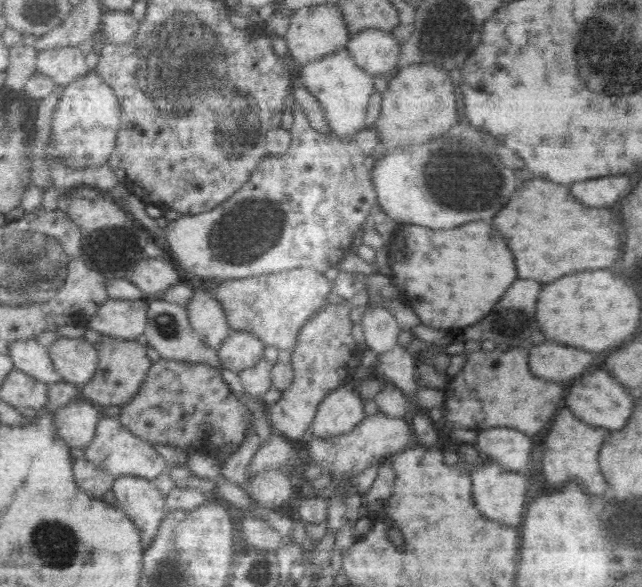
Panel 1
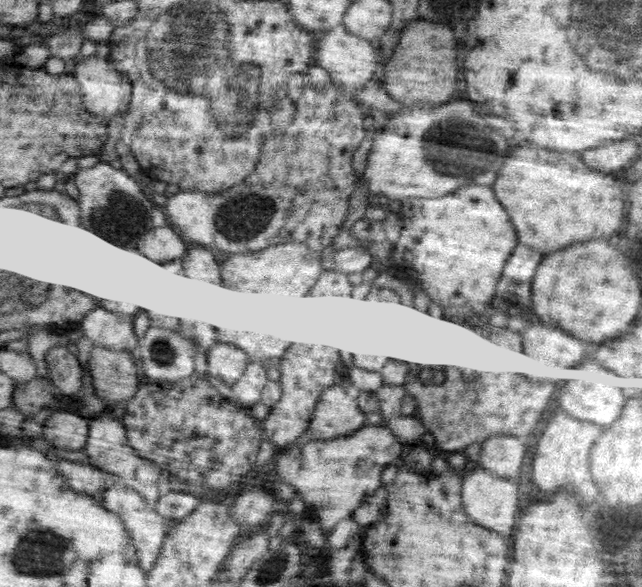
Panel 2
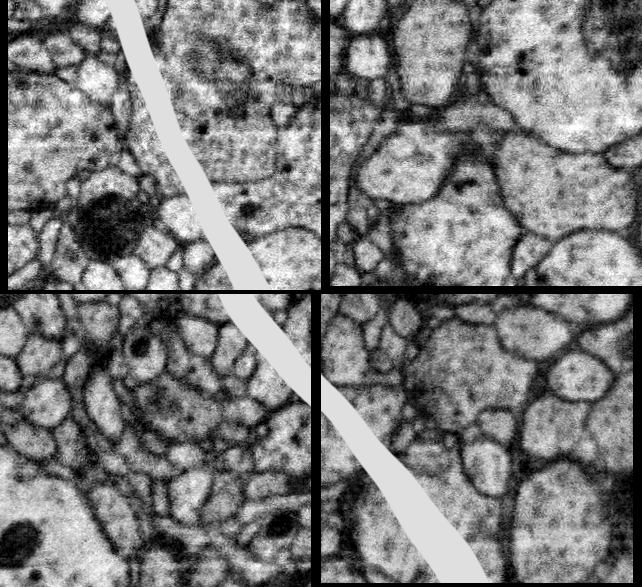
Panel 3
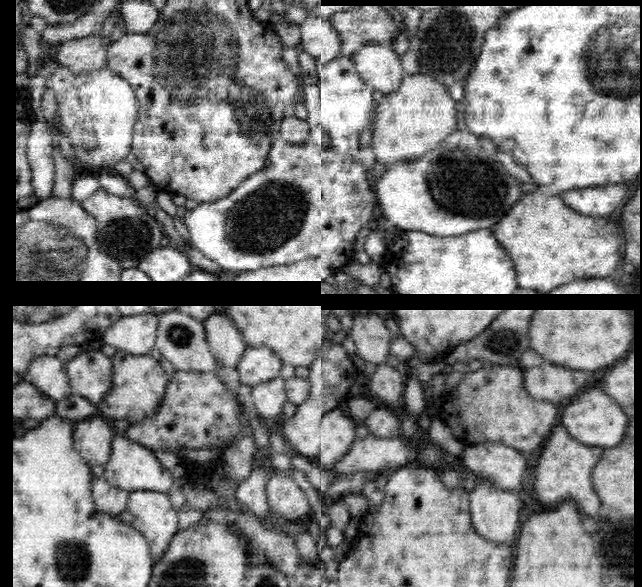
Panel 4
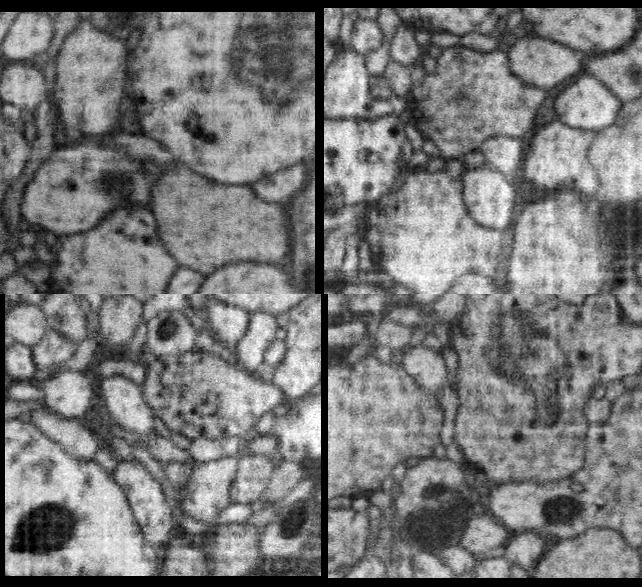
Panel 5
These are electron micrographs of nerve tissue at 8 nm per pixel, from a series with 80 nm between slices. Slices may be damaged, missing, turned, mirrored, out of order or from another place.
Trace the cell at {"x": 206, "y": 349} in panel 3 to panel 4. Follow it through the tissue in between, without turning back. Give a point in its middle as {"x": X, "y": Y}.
{"x": 260, "y": 366}

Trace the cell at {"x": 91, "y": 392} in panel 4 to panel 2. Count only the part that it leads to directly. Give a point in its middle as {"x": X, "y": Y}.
{"x": 64, "y": 369}

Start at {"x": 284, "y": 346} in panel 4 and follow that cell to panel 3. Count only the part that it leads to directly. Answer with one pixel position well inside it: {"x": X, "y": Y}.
{"x": 292, "y": 266}

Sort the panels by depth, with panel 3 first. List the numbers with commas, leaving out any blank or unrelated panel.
3, 5, 2, 1, 4

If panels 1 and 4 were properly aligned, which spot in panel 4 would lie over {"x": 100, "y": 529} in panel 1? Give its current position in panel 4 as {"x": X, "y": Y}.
{"x": 113, "y": 541}

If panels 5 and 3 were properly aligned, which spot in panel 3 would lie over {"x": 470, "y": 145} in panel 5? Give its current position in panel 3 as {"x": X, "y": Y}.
{"x": 470, "y": 419}

